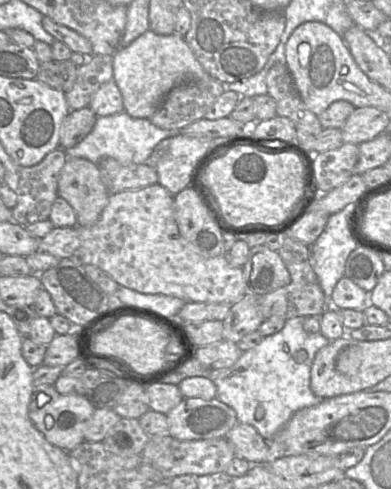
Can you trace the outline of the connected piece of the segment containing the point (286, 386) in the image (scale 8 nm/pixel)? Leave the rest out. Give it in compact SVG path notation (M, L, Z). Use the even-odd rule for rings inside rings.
M303 316L286 320L279 332L263 337L257 346L242 352L234 365L214 370L211 375L217 387L216 397L235 410L238 423L252 425L264 439L272 438L297 411L324 401L323 397L315 395L310 388L310 372L316 353L330 341L320 332L307 333L303 322Z

